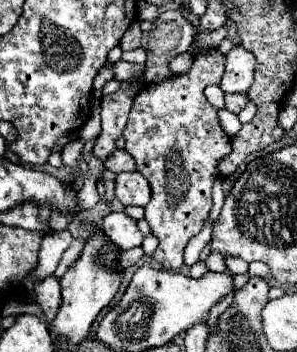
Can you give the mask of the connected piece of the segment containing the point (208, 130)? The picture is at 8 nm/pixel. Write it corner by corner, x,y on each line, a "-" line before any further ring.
209,46
199,50
193,56
193,64
185,74
173,74
171,78
155,84
145,84
143,90
135,96
133,108
129,114
129,122
123,130
125,136
125,152
129,152
135,160
137,170
147,178
151,186
151,200
145,206
145,220
151,226
151,232
159,238
159,246
153,252
153,258
165,270
177,270
183,266
183,250
187,242
201,232
203,222
211,212
211,190
217,180
219,162
231,152
231,140
219,124
217,108
213,108
203,90
209,84
219,84
225,70
225,56
217,46

